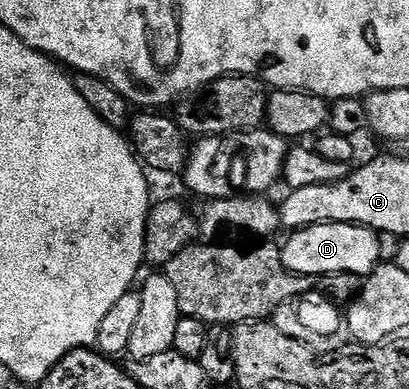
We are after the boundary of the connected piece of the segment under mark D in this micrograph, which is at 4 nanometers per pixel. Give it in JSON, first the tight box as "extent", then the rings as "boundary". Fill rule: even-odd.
{"extent":[280,223,381,277],"boundary":[[[323,223],[293,231],[289,239],[282,243],[280,256],[290,269],[299,275],[361,275],[367,277],[381,262],[380,243],[377,232],[357,223]]]}

